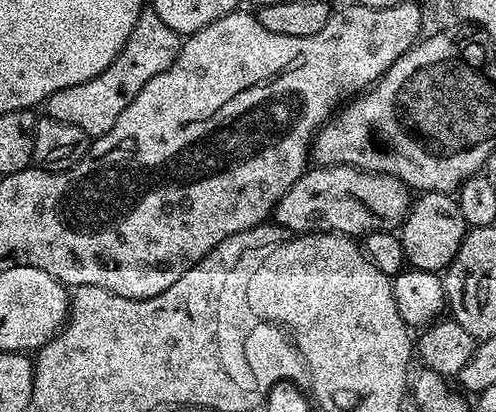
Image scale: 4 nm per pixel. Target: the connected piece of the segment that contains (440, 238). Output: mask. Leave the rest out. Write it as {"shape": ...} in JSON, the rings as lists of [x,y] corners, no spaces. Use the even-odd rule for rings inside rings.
{"shape":[[[422,192],[413,199],[406,219],[400,227],[400,237],[407,263],[415,270],[445,271],[456,256],[468,227],[460,216],[457,201],[450,194]]]}

